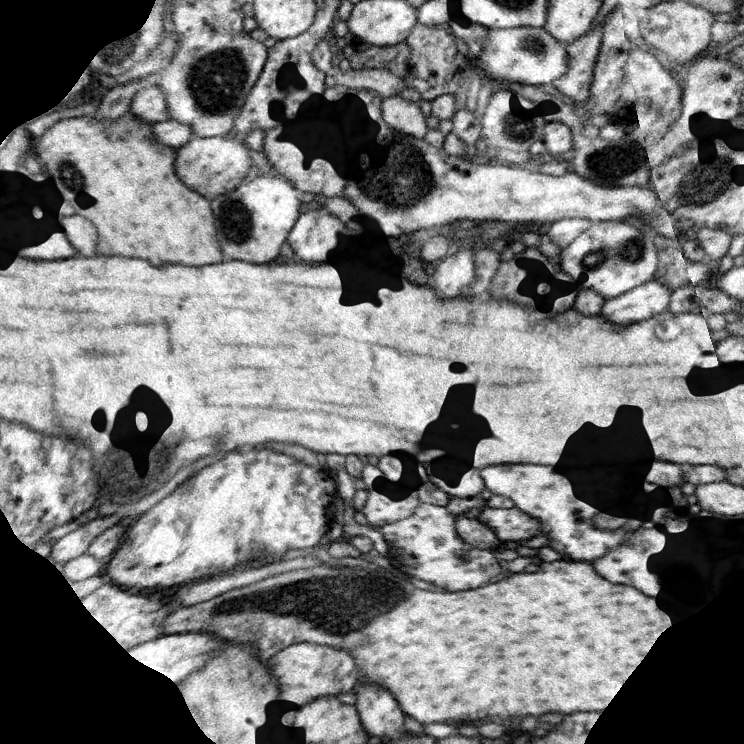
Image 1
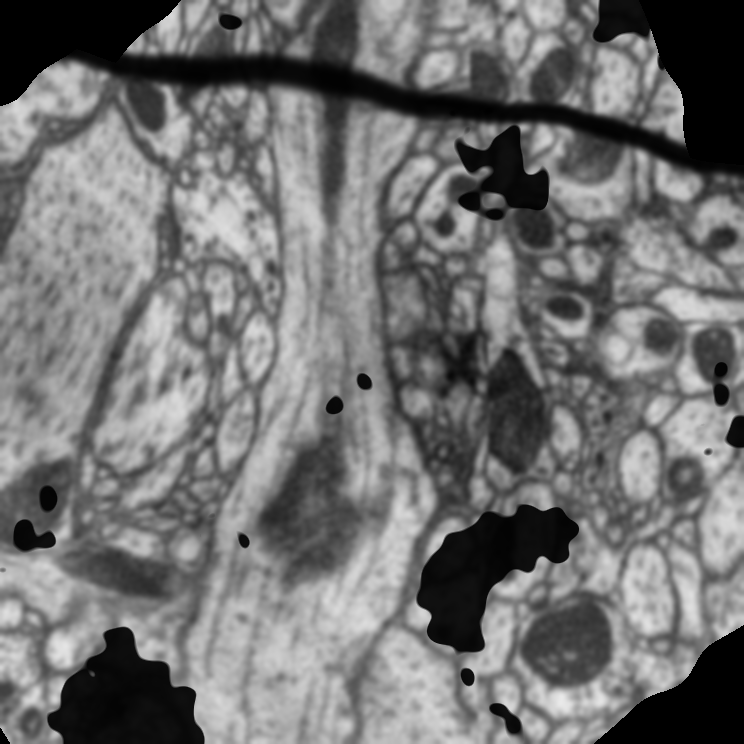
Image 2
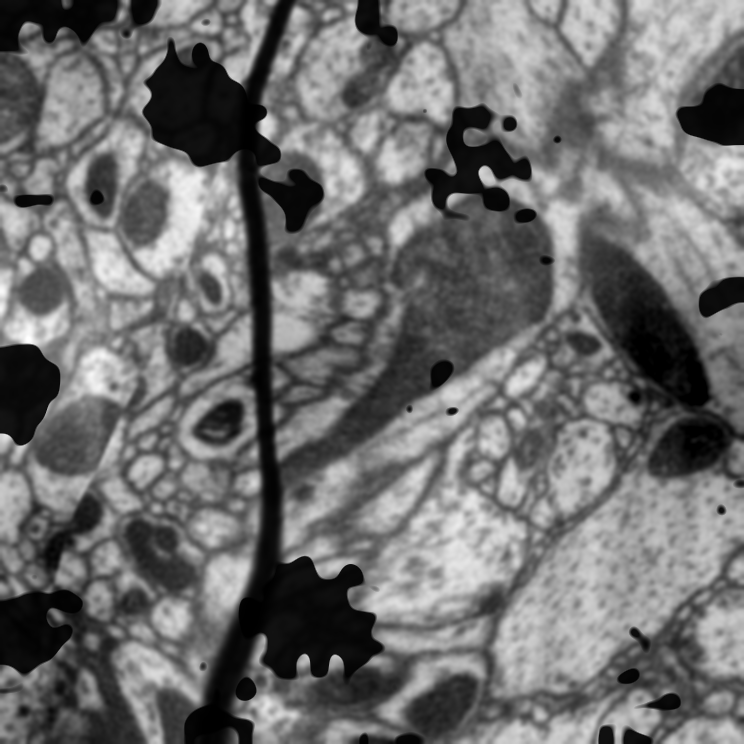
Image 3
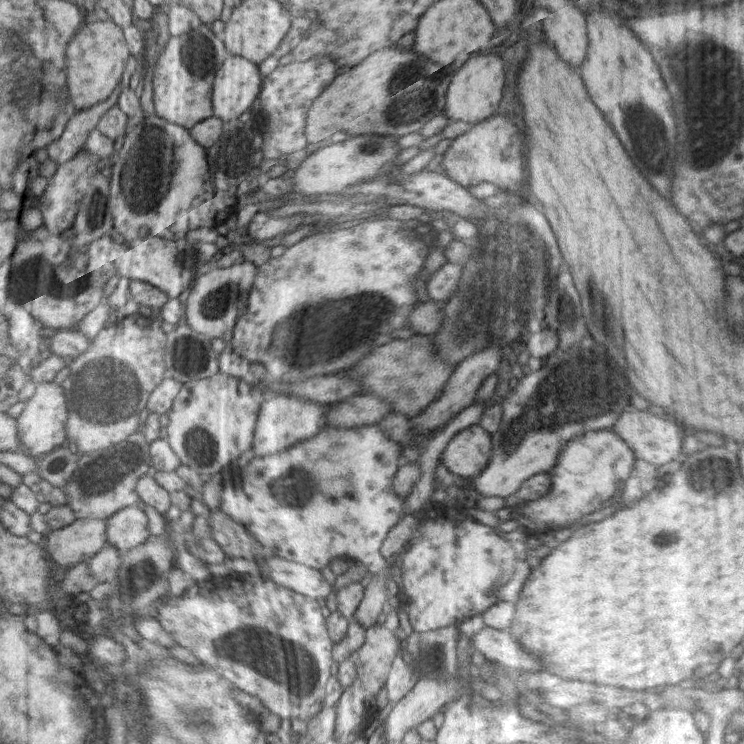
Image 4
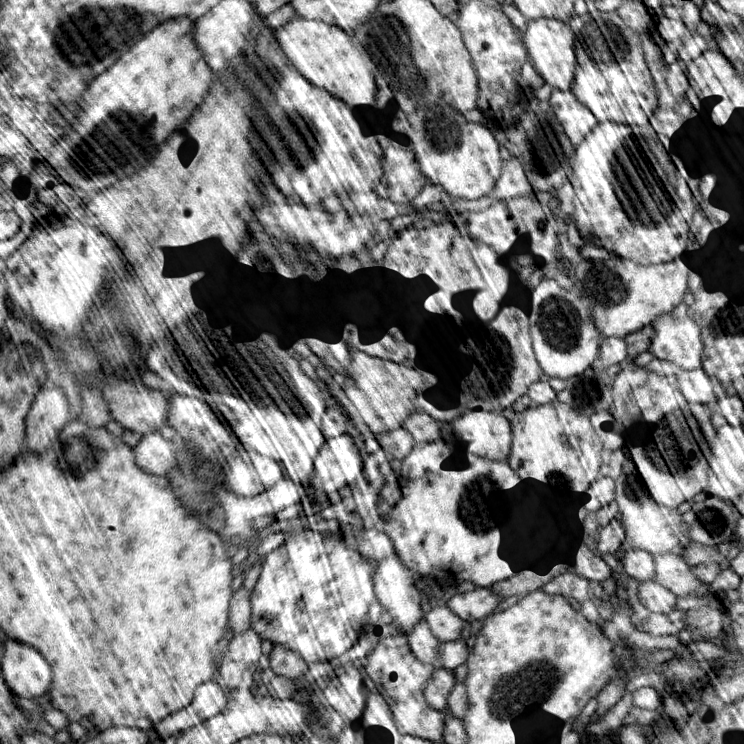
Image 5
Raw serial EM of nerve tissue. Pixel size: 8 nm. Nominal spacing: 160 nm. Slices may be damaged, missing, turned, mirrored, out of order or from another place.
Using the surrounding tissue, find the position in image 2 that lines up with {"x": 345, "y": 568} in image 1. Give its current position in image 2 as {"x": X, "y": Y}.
{"x": 71, "y": 504}

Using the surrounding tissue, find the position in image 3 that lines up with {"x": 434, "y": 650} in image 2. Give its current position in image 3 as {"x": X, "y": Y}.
{"x": 449, "y": 63}

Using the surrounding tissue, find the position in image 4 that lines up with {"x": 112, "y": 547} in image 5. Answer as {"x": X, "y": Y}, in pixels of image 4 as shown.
{"x": 684, "y": 538}

